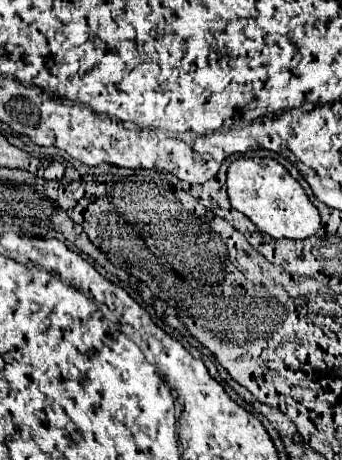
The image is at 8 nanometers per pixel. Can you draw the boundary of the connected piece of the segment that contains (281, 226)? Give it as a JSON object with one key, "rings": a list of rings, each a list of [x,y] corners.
{"rings":[[[236,159],[228,167],[228,197],[234,209],[244,213],[260,231],[270,237],[306,239],[320,227],[318,209],[308,199],[304,187],[276,159]]]}

